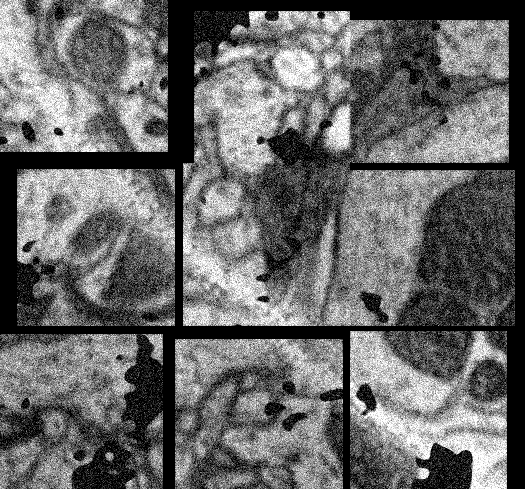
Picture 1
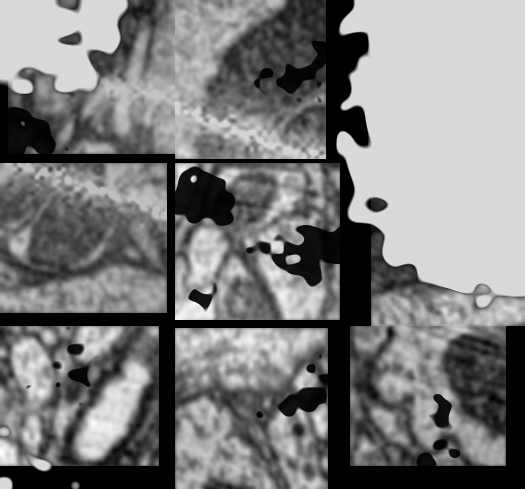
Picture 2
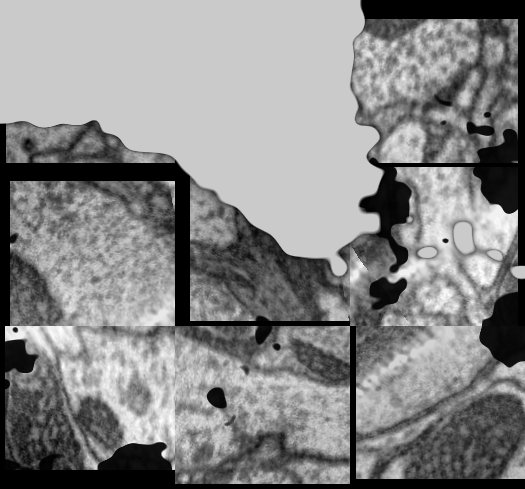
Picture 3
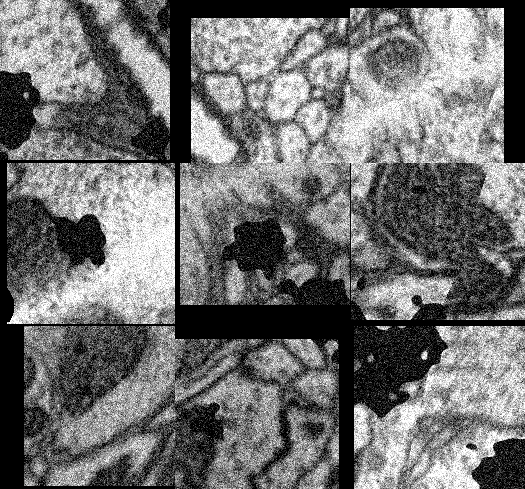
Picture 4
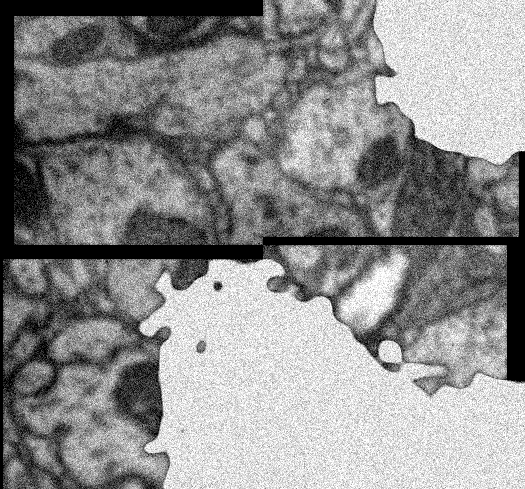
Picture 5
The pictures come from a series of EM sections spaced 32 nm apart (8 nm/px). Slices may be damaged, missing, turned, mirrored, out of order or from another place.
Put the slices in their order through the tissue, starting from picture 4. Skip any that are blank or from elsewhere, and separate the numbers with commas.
4, 2, 5, 3, 1

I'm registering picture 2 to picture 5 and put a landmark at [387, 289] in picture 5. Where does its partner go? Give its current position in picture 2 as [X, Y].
[121, 411]

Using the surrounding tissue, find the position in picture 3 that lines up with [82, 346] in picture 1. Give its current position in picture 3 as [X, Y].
[232, 371]

